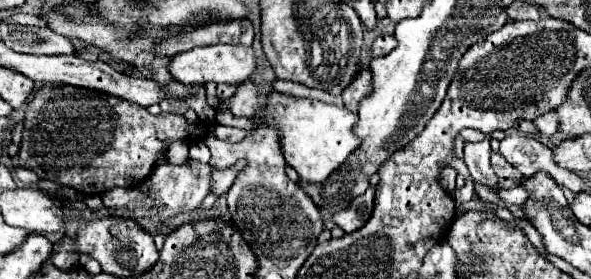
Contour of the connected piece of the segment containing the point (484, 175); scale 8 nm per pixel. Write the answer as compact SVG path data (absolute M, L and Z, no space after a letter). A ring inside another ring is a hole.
M485 137L479 143L465 143L465 157L463 161L469 167L469 173L473 177L473 181L479 181L491 189L497 189L497 177L491 169L489 163L489 155L491 155L491 145L489 145L489 137Z

